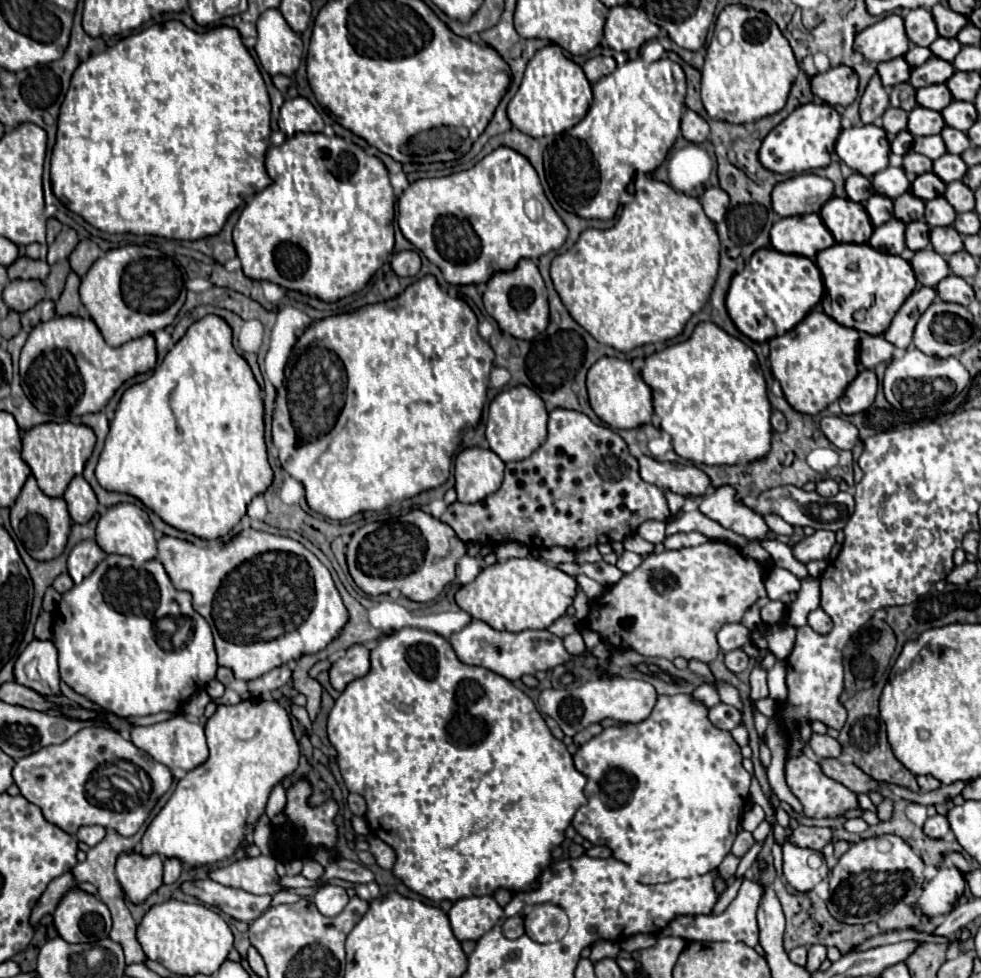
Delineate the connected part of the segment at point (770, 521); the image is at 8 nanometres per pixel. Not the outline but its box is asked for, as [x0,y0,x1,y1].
[763,514,793,536]

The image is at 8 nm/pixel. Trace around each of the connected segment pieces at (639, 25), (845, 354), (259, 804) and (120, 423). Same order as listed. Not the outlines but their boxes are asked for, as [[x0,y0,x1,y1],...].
[[605,4,659,52],[769,310,859,414],[141,696,301,866],[97,314,273,540]]

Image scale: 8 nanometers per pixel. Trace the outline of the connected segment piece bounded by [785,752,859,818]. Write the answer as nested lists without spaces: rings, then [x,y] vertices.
[[[801,752],[799,756],[791,756],[791,754],[785,756],[785,778],[787,778],[789,790],[799,798],[799,802],[805,808],[805,816],[809,818],[841,818],[845,816],[847,810],[853,810],[859,806],[857,794],[851,792],[841,782],[825,776],[825,772],[821,770],[821,764],[807,758],[805,752]]]

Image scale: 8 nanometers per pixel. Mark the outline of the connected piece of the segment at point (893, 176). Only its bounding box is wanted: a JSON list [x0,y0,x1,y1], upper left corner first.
[873,166,911,200]

